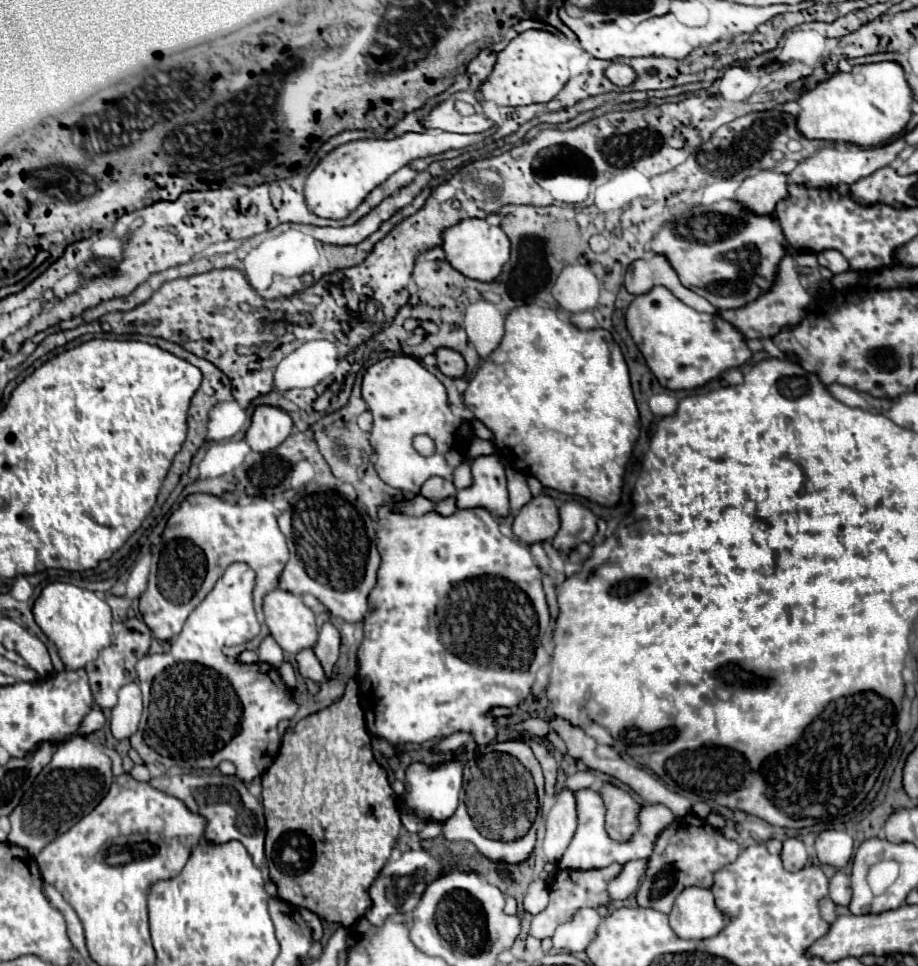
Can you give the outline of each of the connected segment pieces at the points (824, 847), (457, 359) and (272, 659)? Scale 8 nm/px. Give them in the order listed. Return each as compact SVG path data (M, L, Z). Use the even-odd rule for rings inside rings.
M824 830L816 838L816 854L822 864L842 868L852 858L852 836L844 830Z
M438 348L434 352L434 356L438 360L438 370L442 374L446 374L450 378L456 378L456 376L462 376L464 374L466 362L464 362L464 358L458 352L454 352L450 348Z
M268 636L268 638L262 640L262 644L258 648L258 658L260 658L260 662L270 664L272 668L280 668L280 664L284 662L282 648L276 644L276 640L272 636Z

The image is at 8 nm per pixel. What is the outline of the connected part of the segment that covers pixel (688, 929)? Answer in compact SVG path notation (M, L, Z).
M686 888L676 898L670 914L670 928L680 938L712 938L724 928L724 914L716 910L710 890Z

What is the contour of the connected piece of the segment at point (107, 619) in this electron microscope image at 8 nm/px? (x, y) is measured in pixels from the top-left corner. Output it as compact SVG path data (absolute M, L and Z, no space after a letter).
M52 582L36 598L32 614L40 630L48 636L48 640L56 644L58 654L68 670L84 668L88 662L92 662L92 658L96 658L96 654L104 646L110 646L112 632L110 606L90 590L78 588L68 582Z

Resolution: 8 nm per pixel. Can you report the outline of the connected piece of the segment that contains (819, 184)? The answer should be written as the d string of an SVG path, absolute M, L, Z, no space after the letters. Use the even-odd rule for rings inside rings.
M900 138L881 146L872 146L872 148L862 148L862 146L856 146L856 144L835 142L830 144L828 148L822 148L816 156L806 158L804 162L800 162L792 170L790 180L796 182L796 184L802 184L802 186L810 186L810 188L830 190L830 188L836 188L838 184L854 184L856 180L870 176L878 168L892 164L892 160L898 154L900 154Z

